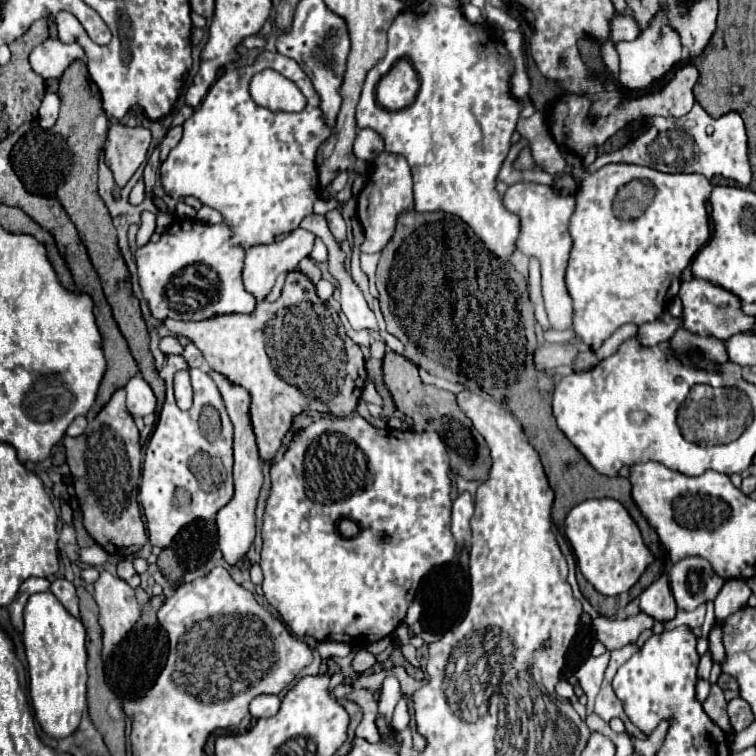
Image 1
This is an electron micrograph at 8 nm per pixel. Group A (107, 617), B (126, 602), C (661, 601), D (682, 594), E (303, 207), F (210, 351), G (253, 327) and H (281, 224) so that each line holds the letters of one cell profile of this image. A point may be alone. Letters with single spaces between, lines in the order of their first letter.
A B
C
D
E H
F G

